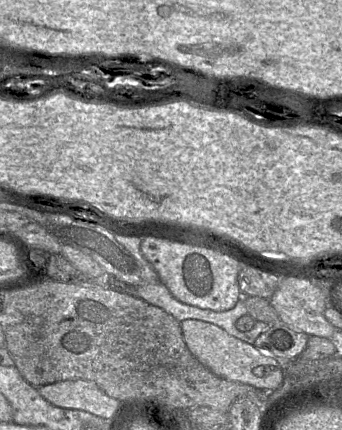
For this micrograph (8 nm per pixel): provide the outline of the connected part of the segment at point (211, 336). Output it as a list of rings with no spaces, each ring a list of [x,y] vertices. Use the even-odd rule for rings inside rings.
[[[186,319],[180,324],[190,352],[215,375],[262,390],[276,390],[281,386],[284,380],[284,363],[282,361],[268,353],[262,353],[253,344],[228,334],[215,324],[196,319]]]

